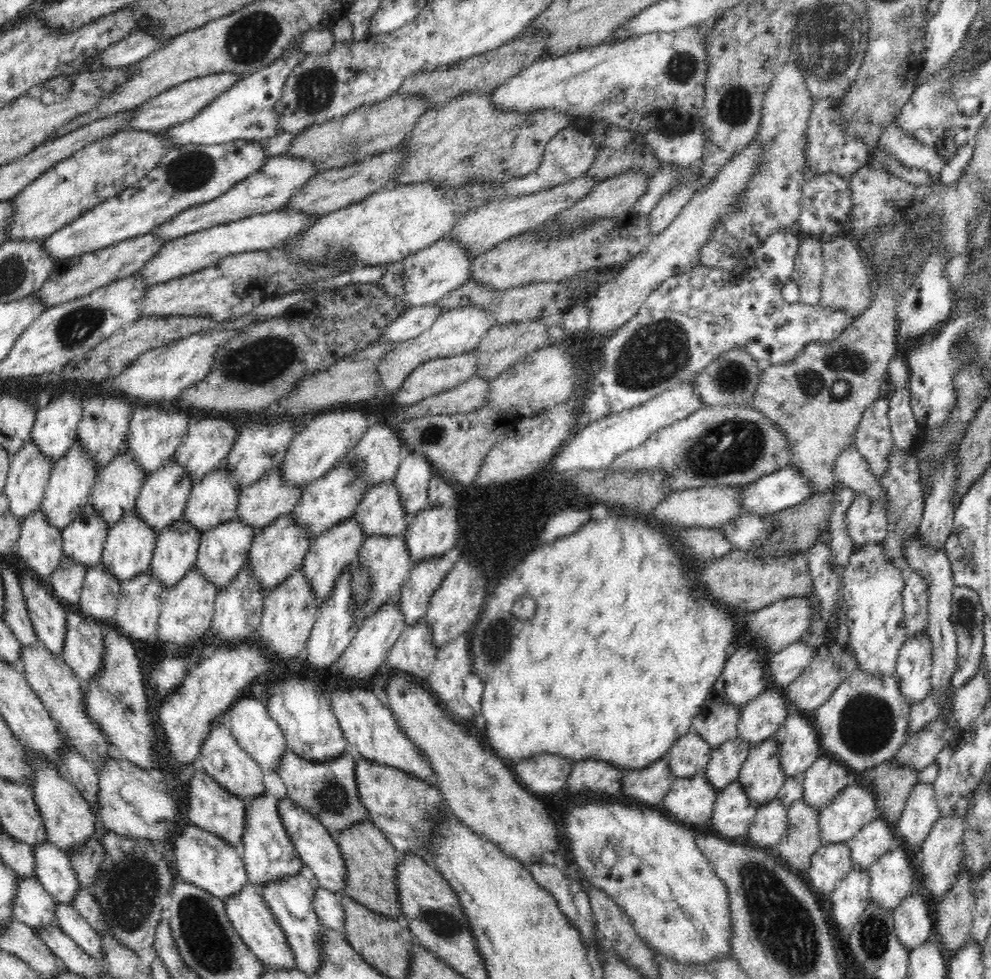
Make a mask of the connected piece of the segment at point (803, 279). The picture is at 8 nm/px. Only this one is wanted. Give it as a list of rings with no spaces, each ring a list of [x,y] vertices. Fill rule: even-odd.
[[[800,234],[802,242],[794,258],[794,270],[790,280],[794,280],[800,289],[800,303],[818,305],[822,297],[822,262],[823,239]]]

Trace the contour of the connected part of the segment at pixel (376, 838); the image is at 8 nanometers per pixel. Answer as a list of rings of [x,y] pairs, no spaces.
[[[368,817],[358,824],[348,827],[340,833],[332,834],[334,841],[342,851],[342,857],[346,861],[346,869],[348,869],[343,894],[348,895],[365,908],[386,917],[396,919],[402,916],[400,895],[396,891],[398,888],[398,883],[396,883],[398,860],[400,860],[401,853]]]

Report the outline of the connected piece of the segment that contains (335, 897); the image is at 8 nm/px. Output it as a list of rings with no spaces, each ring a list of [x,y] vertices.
[[[316,884],[314,889],[316,889],[314,909],[320,922],[325,928],[343,932],[346,917],[344,908],[339,900],[339,895],[320,887],[318,884]]]

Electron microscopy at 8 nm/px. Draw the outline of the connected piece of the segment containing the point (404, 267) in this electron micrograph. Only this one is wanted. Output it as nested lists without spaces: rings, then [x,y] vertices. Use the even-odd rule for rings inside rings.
[[[449,236],[436,241],[432,246],[419,250],[397,263],[389,263],[387,271],[377,282],[377,286],[384,289],[386,295],[398,302],[406,309],[414,306],[437,304],[449,292],[457,290],[471,278],[470,265],[474,260],[468,251]]]

